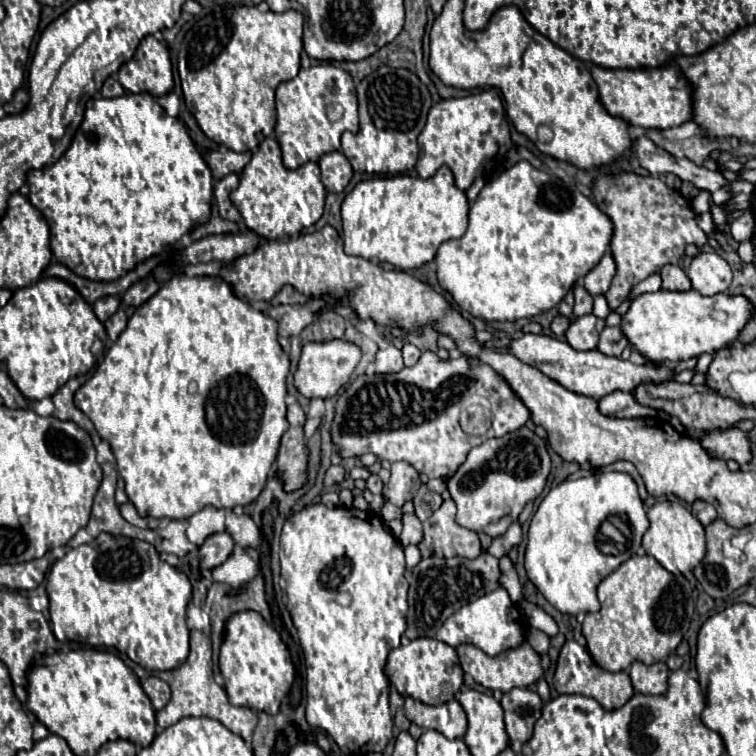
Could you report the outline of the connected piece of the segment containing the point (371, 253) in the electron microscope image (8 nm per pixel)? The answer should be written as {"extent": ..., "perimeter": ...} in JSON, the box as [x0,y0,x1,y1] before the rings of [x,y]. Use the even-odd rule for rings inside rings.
{"extent":[341,167,469,271],"perimeter":[[[441,167],[429,179],[395,175],[361,181],[341,205],[345,253],[391,263],[401,271],[419,269],[435,259],[443,241],[459,239],[467,231],[469,209],[465,191],[457,189],[447,167]]]}

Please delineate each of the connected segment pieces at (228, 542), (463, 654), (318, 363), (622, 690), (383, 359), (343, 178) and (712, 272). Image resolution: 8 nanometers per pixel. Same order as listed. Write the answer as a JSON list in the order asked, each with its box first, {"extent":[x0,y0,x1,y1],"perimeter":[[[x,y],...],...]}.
[{"extent":[199,533,235,569],"perimeter":[[[215,533],[211,535],[201,547],[199,547],[199,559],[201,559],[201,565],[205,569],[215,569],[219,565],[223,565],[229,555],[233,553],[235,549],[235,541],[231,539],[229,533]]]},{"extent":[457,643,543,693],"perimeter":[[[529,643],[519,645],[517,649],[511,649],[507,653],[501,653],[499,657],[487,657],[481,649],[475,649],[473,645],[459,645],[457,647],[459,664],[465,673],[469,673],[475,681],[479,681],[487,689],[497,689],[501,693],[507,693],[515,687],[531,687],[543,677],[543,667],[541,667],[541,657],[539,653],[533,651]]]},{"extent":[295,339,361,399],"perimeter":[[[335,339],[327,343],[307,343],[303,347],[299,367],[295,371],[295,387],[307,399],[333,397],[345,383],[349,383],[351,373],[355,371],[359,359],[361,359],[359,347],[345,339]]]},{"extent":[555,641,633,709],"perimeter":[[[567,641],[561,649],[559,655],[559,663],[555,669],[555,689],[559,693],[567,693],[567,695],[585,695],[585,697],[593,697],[603,709],[619,709],[623,707],[633,695],[633,685],[631,685],[631,677],[625,671],[619,673],[611,673],[601,669],[599,665],[593,663],[589,651],[585,647],[581,647],[577,641]]]},{"extent":[375,345,403,373],"perimeter":[[[381,345],[377,357],[375,357],[377,373],[399,373],[403,365],[401,351],[395,345]]]},{"extent":[319,151,353,193],"perimeter":[[[341,151],[323,155],[319,159],[319,167],[321,167],[321,181],[329,193],[341,193],[353,177],[351,163]]]},{"extent":[687,253,733,297],"perimeter":[[[699,253],[697,257],[693,257],[687,275],[693,283],[693,289],[707,297],[725,293],[733,277],[731,267],[717,253]]]}]

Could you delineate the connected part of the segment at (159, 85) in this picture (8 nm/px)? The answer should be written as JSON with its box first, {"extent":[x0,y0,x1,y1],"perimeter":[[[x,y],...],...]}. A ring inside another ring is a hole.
{"extent":[119,35,173,97],"perimeter":[[[147,35],[135,57],[119,69],[119,83],[131,93],[149,93],[153,97],[167,95],[173,89],[173,67],[169,51],[153,35]]]}

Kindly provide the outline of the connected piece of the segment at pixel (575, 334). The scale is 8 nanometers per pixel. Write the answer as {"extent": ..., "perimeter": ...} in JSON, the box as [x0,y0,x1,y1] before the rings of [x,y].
{"extent":[565,315,599,351],"perimeter":[[[595,315],[577,317],[569,325],[569,329],[565,333],[565,339],[577,351],[595,349],[597,347],[597,341],[599,341],[599,319]]]}

